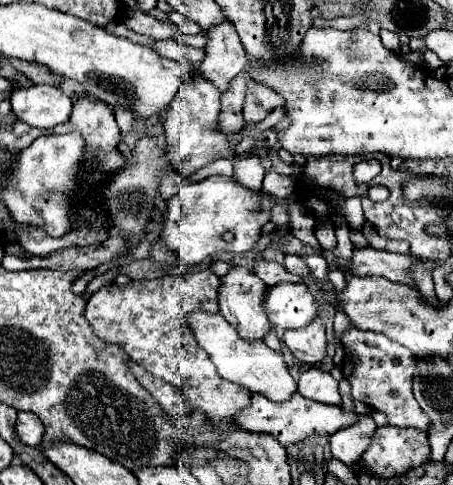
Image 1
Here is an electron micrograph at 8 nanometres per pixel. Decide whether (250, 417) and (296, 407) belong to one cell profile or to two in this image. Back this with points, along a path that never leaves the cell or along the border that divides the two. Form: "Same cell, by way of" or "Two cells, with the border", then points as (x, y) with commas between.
Same cell, by way of (271, 424), (285, 418), (292, 406)

